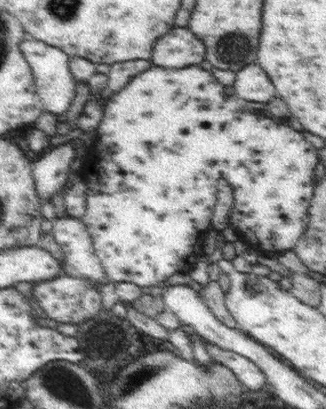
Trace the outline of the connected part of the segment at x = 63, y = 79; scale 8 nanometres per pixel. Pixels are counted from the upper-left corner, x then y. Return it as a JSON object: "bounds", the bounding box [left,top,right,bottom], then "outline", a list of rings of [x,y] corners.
{"bounds":[19,38,77,116],"outline":[[[36,38],[21,41],[19,48],[31,67],[38,97],[45,105],[44,111],[57,116],[66,113],[72,99],[74,99],[74,95],[76,95],[77,84],[69,68],[70,56],[61,49],[52,47],[52,45]]]}

